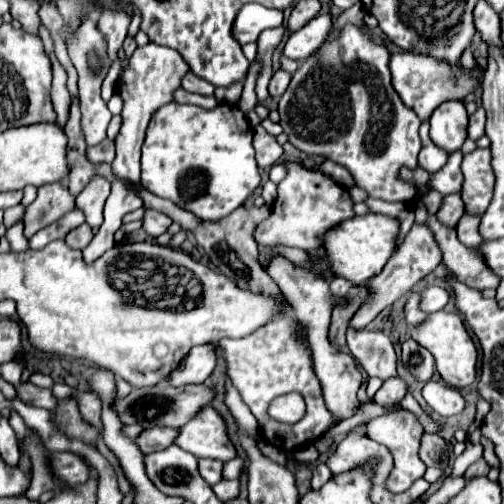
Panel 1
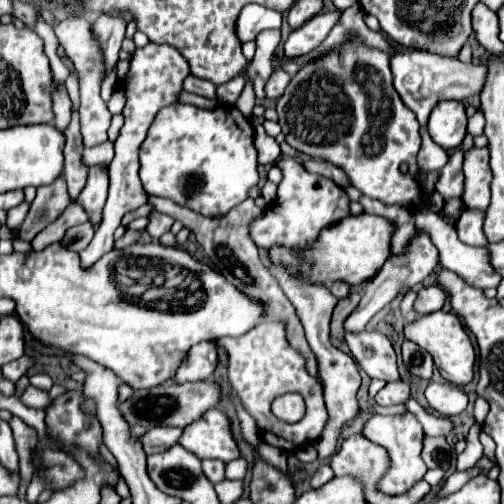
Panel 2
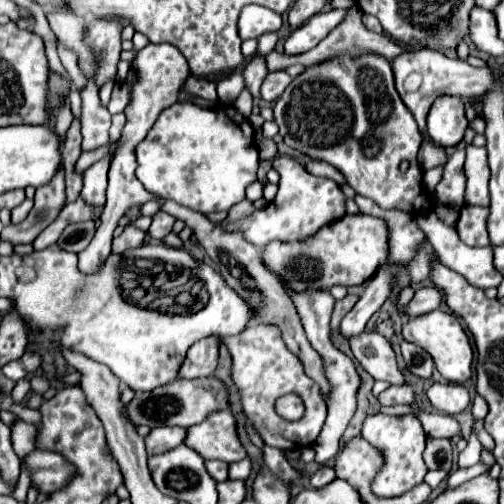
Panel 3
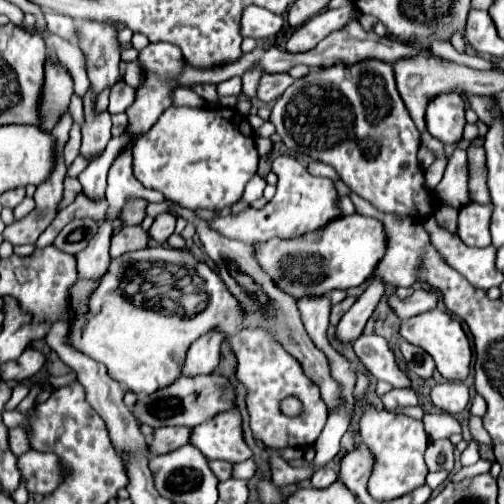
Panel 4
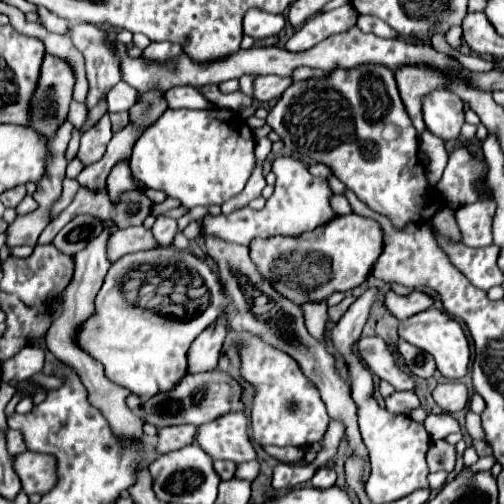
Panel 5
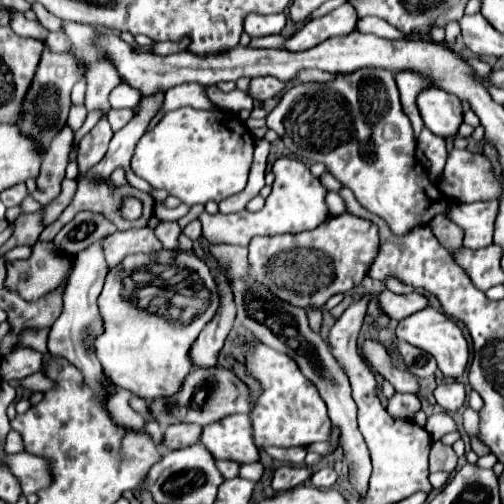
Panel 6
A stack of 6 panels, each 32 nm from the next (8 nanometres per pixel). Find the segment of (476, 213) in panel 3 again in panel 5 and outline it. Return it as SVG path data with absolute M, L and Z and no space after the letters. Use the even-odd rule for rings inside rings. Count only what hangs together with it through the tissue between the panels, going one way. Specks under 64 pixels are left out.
M474 202L464 204L456 210L456 222L462 234L462 242L472 248L482 248L492 244L492 212L496 204L488 202Z

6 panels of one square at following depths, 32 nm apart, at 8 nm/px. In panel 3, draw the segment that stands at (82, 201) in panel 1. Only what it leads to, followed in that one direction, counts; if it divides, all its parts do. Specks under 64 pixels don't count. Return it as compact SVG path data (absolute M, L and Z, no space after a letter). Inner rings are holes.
M104 158L104 160L92 164L84 172L84 188L80 192L80 198L90 208L102 208L104 206L106 186L108 186L108 166L110 166L110 160Z

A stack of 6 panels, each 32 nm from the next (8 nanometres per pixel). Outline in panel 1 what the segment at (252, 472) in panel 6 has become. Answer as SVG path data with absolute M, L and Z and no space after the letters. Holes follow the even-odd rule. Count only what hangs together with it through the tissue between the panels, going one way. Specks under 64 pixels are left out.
M232 458L232 460L228 460L228 462L224 464L224 468L222 468L222 478L224 478L224 480L234 480L234 478L238 478L240 472L242 472L242 466L244 466L242 458Z

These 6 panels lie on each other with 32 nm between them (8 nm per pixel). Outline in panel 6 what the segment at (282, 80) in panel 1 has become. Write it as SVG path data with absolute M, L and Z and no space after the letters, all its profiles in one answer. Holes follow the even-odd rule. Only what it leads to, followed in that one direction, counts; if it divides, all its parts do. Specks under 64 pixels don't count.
M260 76L260 78L252 78L250 82L250 96L254 100L270 100L274 96L278 96L282 90L286 88L286 82L274 78L274 76Z

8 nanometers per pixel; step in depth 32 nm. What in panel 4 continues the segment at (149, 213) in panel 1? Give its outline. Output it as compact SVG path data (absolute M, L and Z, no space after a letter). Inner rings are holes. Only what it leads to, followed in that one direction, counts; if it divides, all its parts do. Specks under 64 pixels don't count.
M162 212L154 218L154 224L150 226L150 236L158 242L158 244L166 244L166 238L174 232L176 226L176 216Z

